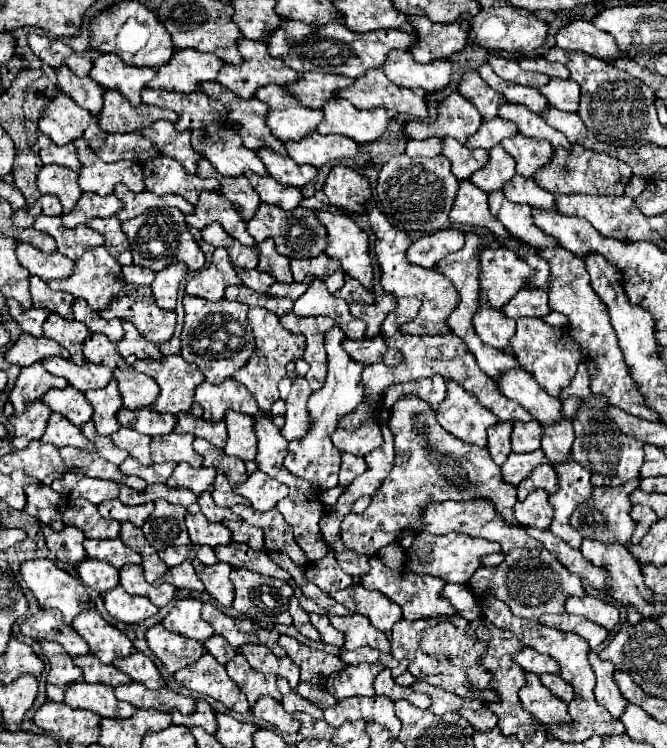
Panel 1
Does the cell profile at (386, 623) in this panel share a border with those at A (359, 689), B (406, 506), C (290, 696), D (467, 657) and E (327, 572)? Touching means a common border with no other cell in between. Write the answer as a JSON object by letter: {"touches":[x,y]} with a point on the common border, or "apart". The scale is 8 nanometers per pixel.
{"A":"apart","B":"apart","C":"apart","D":{"touches":[394,625]},"E":{"touches":[345,587]}}

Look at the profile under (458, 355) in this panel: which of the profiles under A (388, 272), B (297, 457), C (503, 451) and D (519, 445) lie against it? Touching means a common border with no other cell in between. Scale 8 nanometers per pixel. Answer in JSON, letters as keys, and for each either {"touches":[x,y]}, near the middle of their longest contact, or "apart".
{"A":{"touches":[415,317]},"B":{"touches":[362,383]},"C":{"touches":[505,421]},"D":{"touches":[523,421]}}

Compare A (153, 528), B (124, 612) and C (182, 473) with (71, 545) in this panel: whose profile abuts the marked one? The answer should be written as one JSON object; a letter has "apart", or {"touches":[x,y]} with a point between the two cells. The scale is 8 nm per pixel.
{"A":"apart","B":"apart","C":"apart"}

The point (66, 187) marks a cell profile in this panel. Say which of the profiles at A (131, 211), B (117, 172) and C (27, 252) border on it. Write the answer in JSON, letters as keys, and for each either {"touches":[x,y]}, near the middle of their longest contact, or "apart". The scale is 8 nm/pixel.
{"A":"apart","B":{"touches":[78,184]},"C":"apart"}

